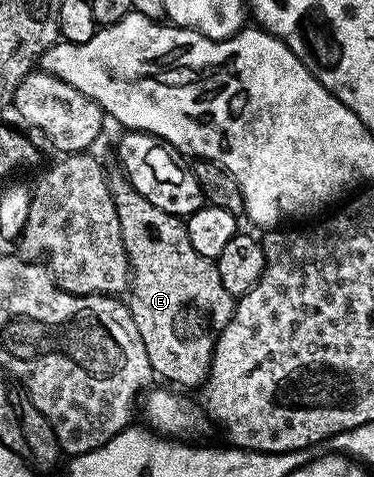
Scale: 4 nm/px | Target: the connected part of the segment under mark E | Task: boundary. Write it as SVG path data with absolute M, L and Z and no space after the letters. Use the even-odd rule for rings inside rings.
M111 168L107 172L107 181L109 183L109 193L113 195L113 203L116 204L117 215L120 218L120 227L122 228L122 234L124 235L124 247L126 253L130 257L130 288L128 290L128 304L130 307L130 314L132 315L132 323L136 323L136 331L140 331L140 339L144 339L144 351L148 351L148 363L152 363L155 374L159 378L163 377L163 382L169 383L174 387L182 387L178 385L194 385L194 387L201 386L205 381L207 373L210 371L210 359L214 355L214 342L213 336L209 337L206 332L209 331L210 325L214 328L214 331L221 331L221 329L227 325L230 321L230 316L234 313L234 307L236 304L236 298L233 297L228 291L224 291L224 283L220 283L220 271L217 264L211 258L200 255L200 251L196 251L196 247L192 247L192 243L188 243L188 231L186 230L186 222L181 217L172 215L168 211L160 211L160 207L156 207L156 203L148 203L148 199L145 199L134 187L131 185L131 181L128 180L125 173L119 168ZM186 309L206 309L207 317L204 314L198 313L190 321L190 330L186 333Z

